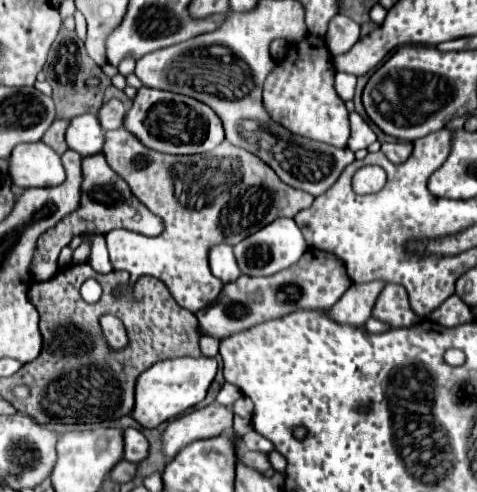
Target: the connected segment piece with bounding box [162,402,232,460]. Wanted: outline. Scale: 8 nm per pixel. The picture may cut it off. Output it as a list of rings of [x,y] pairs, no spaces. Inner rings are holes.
[[[214,402],[170,422],[162,434],[162,448],[168,460],[194,440],[206,440],[232,430],[232,410]]]

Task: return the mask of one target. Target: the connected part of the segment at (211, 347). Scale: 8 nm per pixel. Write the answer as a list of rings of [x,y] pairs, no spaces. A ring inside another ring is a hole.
[[[202,336],[200,338],[200,350],[202,350],[202,356],[208,356],[208,358],[214,358],[218,354],[218,340],[216,338],[208,338],[208,336]]]

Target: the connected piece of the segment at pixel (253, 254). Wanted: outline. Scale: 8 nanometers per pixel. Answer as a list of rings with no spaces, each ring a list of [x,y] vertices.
[[[276,218],[274,222],[270,222],[262,230],[250,234],[240,244],[236,244],[234,256],[236,256],[238,268],[242,274],[246,274],[246,276],[272,276],[272,274],[292,266],[294,262],[298,262],[300,256],[306,252],[306,248],[308,248],[306,240],[304,240],[300,228],[296,226],[296,222],[292,218]]]

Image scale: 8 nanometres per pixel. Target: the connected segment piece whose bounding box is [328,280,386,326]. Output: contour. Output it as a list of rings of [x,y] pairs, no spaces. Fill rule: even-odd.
[[[374,280],[366,284],[352,284],[348,292],[328,310],[328,318],[338,324],[362,326],[370,318],[372,306],[384,286],[386,282],[382,280]]]

